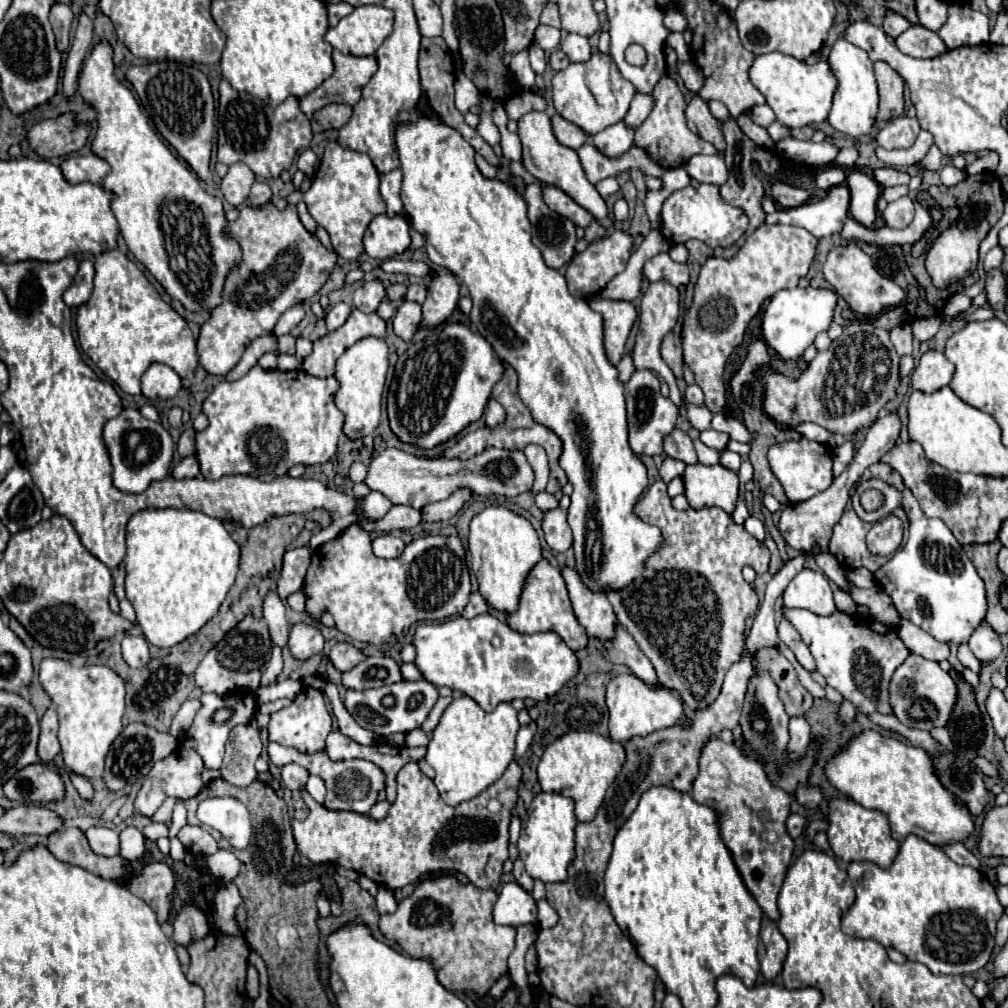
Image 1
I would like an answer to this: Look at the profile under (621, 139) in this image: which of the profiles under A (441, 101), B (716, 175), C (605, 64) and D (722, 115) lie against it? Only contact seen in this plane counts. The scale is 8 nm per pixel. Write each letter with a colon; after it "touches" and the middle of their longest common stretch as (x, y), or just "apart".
A: apart
B: apart
C: touches (605, 128)
D: apart

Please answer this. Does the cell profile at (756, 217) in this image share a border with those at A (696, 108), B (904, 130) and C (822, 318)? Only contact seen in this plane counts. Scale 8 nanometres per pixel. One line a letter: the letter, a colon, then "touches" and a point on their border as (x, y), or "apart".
A: touches (723, 137)
B: apart
C: apart

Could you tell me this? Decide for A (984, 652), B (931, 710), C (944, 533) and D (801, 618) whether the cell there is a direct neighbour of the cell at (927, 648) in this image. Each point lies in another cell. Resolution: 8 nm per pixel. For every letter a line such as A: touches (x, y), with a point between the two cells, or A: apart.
A: apart
B: touches (924, 657)
C: touches (924, 630)
D: touches (901, 641)

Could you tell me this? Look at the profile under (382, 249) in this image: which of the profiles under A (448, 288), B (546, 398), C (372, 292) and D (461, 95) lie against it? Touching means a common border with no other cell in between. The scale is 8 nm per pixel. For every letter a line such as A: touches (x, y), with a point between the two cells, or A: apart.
A: apart
B: touches (408, 218)
C: apart
D: apart

